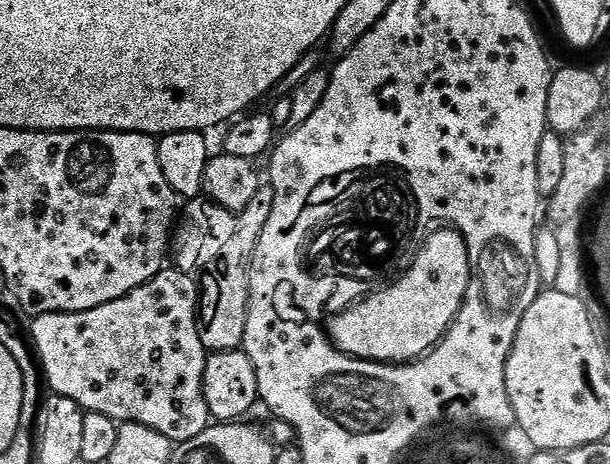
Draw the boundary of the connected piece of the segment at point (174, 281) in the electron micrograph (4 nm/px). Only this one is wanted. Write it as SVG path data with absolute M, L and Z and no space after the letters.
M165 268L160 271L158 276L154 276L146 284L134 288L134 292L130 292L110 304L102 304L98 308L90 308L82 312L70 312L69 314L35 315L31 319L32 340L30 339L30 342L38 355L43 377L45 379L48 377L48 382L52 385L50 387L51 393L66 396L70 400L74 400L74 404L81 406L85 412L101 413L102 416L112 418L117 424L137 422L146 428L154 428L154 432L162 432L162 436L166 436L174 444L179 444L186 440L194 440L194 436L201 434L210 425L208 405L204 399L204 369L206 368L208 354L198 336L196 303L197 279L191 273L184 273L177 268Z

